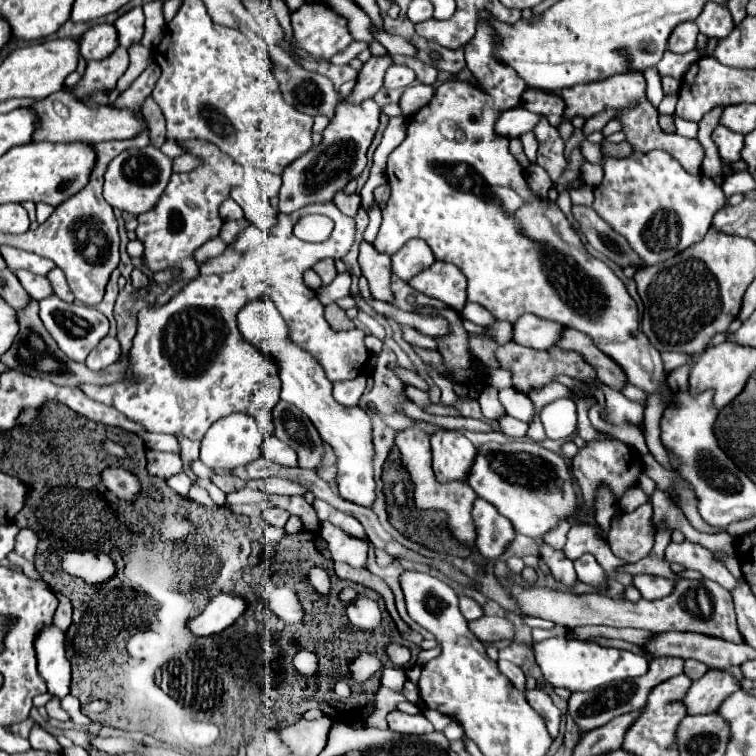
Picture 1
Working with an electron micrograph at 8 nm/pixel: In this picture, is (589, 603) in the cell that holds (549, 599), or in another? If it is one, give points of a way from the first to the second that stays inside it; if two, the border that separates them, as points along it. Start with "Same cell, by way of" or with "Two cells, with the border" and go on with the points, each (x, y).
Same cell, by way of (567, 607)

